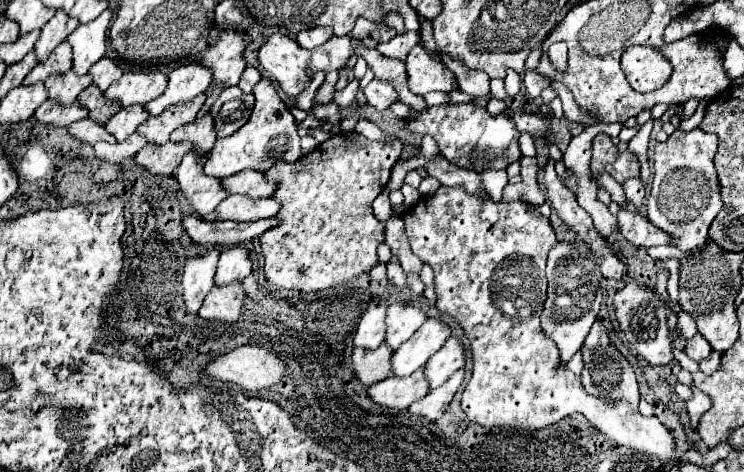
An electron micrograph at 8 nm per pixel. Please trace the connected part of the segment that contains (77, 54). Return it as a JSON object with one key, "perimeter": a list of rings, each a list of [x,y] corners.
{"perimeter":[[[105,9],[93,23],[79,25],[67,37],[67,43],[73,49],[73,71],[75,71],[75,75],[79,75],[79,77],[87,75],[89,67],[95,65],[105,55],[109,19],[111,19],[111,9]]]}

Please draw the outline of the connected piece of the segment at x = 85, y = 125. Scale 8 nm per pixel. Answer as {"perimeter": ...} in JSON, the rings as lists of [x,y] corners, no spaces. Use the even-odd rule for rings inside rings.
{"perimeter":[[[81,119],[81,121],[73,123],[73,125],[69,127],[69,135],[73,135],[75,139],[79,139],[79,141],[83,141],[83,143],[89,143],[89,145],[95,145],[97,141],[115,143],[115,137],[109,135],[103,125],[93,123],[91,119]]]}

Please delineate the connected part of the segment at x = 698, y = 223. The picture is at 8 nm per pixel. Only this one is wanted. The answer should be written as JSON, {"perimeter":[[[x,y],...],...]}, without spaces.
{"perimeter":[[[699,127],[693,131],[679,129],[665,143],[655,145],[655,175],[647,197],[647,217],[655,227],[675,235],[679,239],[677,247],[683,251],[707,243],[707,231],[723,207],[713,167],[715,151],[717,135],[705,133]]]}

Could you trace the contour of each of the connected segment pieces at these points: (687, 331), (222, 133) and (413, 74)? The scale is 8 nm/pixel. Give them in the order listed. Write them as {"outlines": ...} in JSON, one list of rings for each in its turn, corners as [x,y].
{"outlines":[[[[682,308],[678,316],[679,332],[685,340],[688,340],[698,333],[696,324],[692,317]]],[[[239,87],[223,89],[209,111],[209,115],[215,121],[217,137],[229,137],[239,127],[243,127],[249,121],[253,103],[255,103],[255,97],[243,93]]],[[[415,45],[407,55],[405,71],[407,71],[407,83],[411,93],[417,93],[417,95],[423,95],[429,91],[449,93],[457,89],[455,75],[449,69],[445,69],[441,63],[431,61],[431,57],[421,45]]]]}

